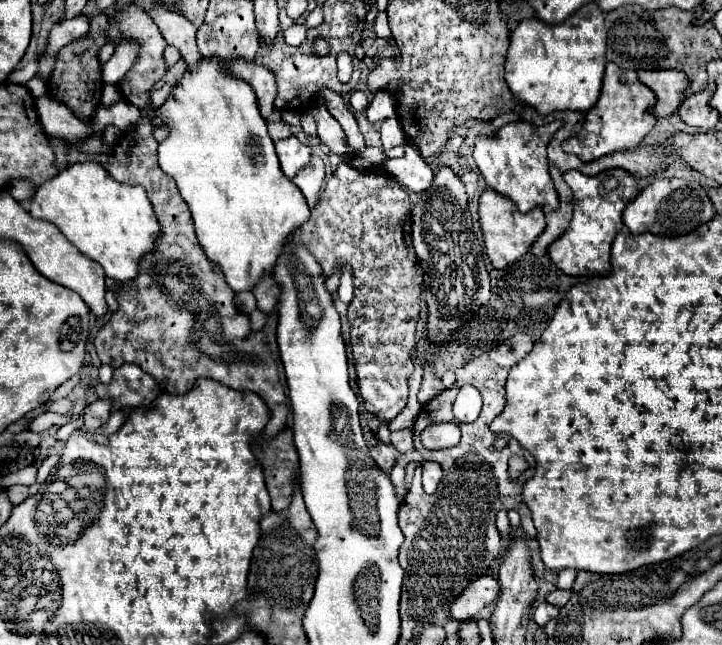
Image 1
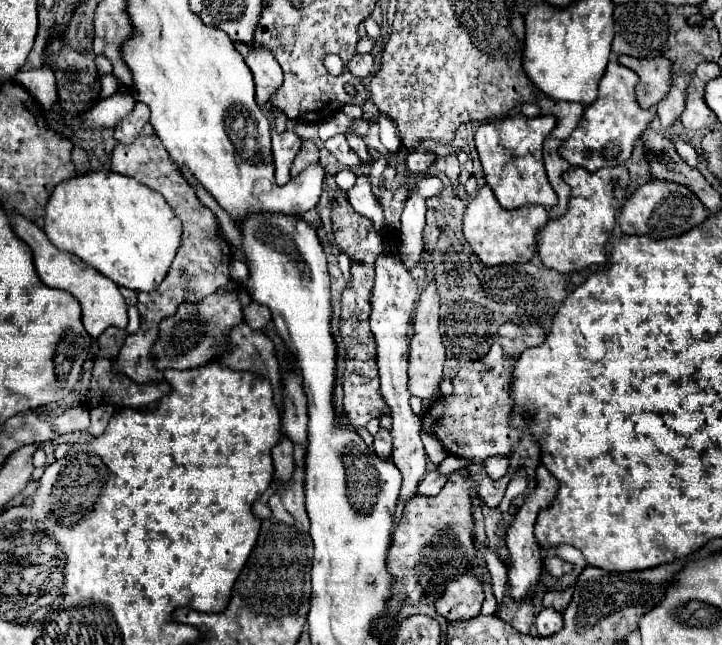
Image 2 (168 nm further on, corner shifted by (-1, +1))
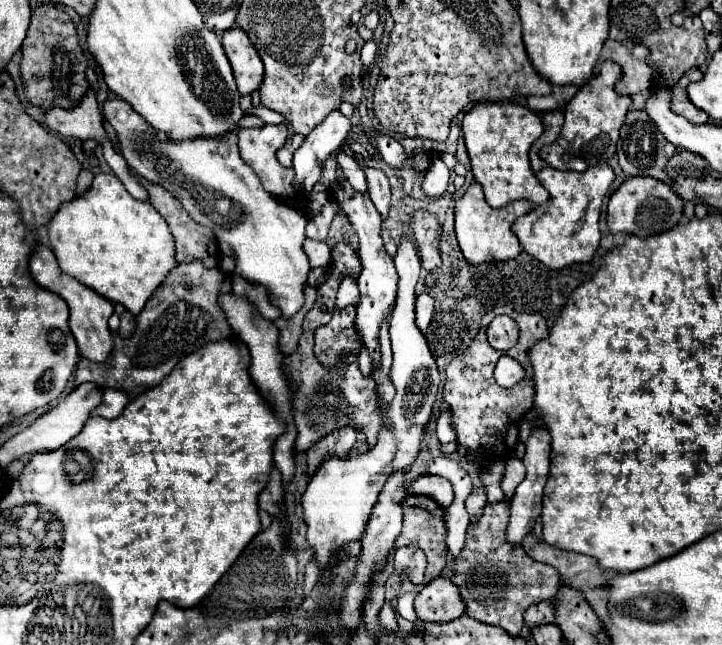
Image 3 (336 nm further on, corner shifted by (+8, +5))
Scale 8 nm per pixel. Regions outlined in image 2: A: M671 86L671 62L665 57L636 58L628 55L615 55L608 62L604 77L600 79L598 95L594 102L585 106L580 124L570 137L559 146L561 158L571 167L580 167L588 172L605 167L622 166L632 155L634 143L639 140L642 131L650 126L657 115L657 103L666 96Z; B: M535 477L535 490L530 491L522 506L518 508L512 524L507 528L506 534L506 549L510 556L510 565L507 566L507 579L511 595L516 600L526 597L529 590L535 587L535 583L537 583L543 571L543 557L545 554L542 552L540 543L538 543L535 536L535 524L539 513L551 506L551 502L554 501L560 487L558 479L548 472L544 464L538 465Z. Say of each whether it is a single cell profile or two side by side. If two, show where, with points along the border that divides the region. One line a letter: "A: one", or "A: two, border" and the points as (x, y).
A: two, border (613, 56), (638, 77), (634, 86), (635, 100), (643, 108), (656, 107)
B: one

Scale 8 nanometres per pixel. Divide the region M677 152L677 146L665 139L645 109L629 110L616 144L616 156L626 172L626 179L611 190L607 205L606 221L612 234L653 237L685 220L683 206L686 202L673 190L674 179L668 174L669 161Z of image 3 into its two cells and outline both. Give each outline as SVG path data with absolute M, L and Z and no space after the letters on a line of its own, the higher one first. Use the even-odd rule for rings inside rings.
M632 108L629 110L616 144L616 156L620 167L626 172L626 177L646 176L672 185L674 179L668 174L668 164L677 152L679 152L677 146L665 139L645 109Z
M646 176L626 177L619 187L611 190L607 205L607 225L612 234L619 232L639 238L653 237L671 230L685 220L683 217L685 203L673 190L672 185L666 182Z

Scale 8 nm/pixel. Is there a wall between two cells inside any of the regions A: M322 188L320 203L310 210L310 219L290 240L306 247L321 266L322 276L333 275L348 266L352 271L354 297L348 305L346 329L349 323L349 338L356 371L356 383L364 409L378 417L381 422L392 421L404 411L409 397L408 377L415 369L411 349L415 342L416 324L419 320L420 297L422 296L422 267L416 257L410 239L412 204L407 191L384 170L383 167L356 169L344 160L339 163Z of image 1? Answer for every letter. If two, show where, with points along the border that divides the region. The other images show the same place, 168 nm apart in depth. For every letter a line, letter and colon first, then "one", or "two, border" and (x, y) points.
A: one

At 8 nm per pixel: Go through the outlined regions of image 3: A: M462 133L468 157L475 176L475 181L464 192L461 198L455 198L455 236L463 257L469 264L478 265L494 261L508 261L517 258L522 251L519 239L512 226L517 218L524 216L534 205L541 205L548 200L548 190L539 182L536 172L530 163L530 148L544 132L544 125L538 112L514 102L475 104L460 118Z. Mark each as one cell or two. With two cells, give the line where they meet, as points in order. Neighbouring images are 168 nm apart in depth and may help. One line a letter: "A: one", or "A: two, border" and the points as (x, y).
A: two, border (475, 181), (480, 185), (485, 200), (493, 207), (500, 207), (521, 198), (533, 205)

